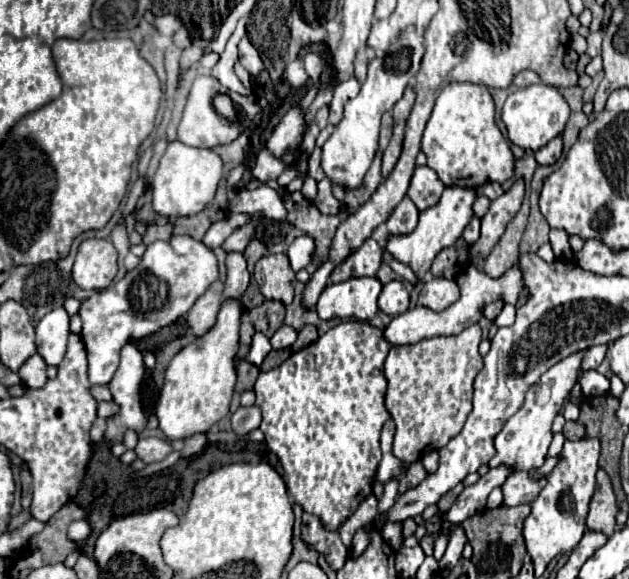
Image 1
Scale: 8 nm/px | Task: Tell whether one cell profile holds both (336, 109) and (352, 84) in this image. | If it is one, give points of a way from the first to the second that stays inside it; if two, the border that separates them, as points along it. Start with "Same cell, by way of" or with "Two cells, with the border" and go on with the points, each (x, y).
Same cell, by way of (336, 106)

